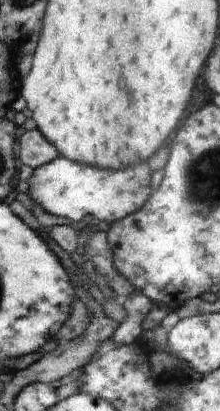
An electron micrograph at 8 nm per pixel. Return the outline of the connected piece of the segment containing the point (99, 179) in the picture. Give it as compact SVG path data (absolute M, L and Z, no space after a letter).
M60 155L33 170L28 181L28 195L46 212L73 222L78 222L90 214L98 220L114 223L144 207L151 194L152 172L146 162L138 162L122 170L106 170L74 164L72 160Z

